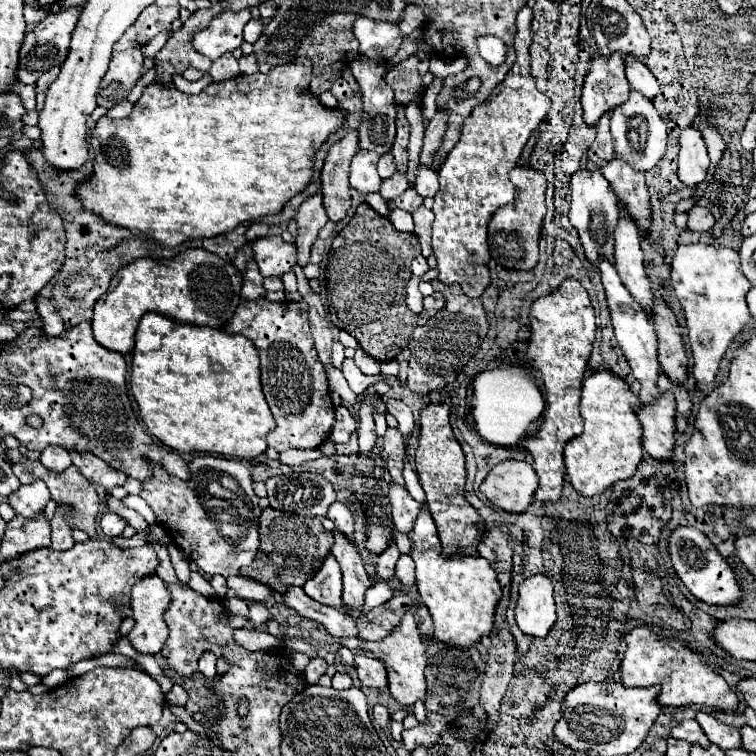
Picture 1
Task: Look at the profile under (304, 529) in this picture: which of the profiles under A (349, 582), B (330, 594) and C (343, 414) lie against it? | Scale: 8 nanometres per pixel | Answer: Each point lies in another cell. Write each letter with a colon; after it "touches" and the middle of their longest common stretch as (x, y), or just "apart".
A: touches (333, 542)
B: touches (317, 571)
C: apart

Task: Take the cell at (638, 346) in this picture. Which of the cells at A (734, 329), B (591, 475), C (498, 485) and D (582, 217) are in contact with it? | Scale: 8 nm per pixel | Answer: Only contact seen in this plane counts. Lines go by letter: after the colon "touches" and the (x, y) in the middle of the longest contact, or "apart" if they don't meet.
A: apart
B: touches (638, 397)
C: apart
D: touches (605, 260)

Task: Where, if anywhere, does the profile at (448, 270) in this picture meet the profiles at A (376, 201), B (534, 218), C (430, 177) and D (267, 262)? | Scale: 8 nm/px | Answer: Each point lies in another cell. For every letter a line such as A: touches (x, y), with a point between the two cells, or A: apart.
A: apart
B: touches (500, 208)
C: touches (438, 183)
D: apart

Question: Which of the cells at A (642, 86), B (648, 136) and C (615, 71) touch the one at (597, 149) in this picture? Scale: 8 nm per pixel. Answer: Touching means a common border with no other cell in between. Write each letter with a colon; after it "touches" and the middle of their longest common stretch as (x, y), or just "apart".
A: apart
B: touches (611, 136)
C: touches (601, 117)

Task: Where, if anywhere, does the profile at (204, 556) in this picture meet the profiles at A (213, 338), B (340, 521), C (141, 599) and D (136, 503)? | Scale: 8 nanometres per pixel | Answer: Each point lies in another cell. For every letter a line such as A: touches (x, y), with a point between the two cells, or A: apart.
A: touches (220, 456)
B: apart
C: apart
D: touches (151, 509)

